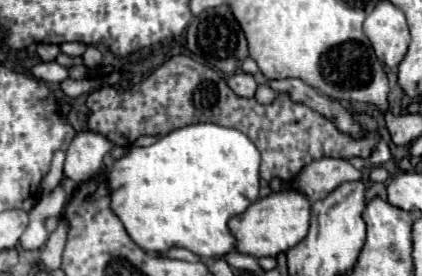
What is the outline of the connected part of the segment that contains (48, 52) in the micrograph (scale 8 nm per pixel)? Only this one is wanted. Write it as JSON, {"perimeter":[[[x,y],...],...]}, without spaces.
{"perimeter":[[[37,45],[37,55],[41,57],[41,61],[49,63],[49,61],[55,61],[55,57],[59,55],[59,45]]]}

